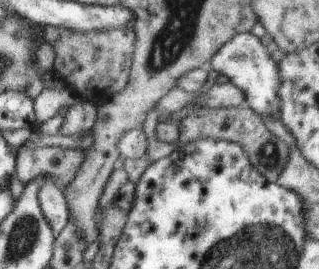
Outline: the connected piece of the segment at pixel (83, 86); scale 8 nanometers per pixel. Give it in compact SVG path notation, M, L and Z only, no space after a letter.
M133 26L122 29L104 28L90 32L64 29L52 43L56 54L53 68L64 82L69 82L77 89L81 98L99 107L109 102L113 95L128 85L135 42Z

